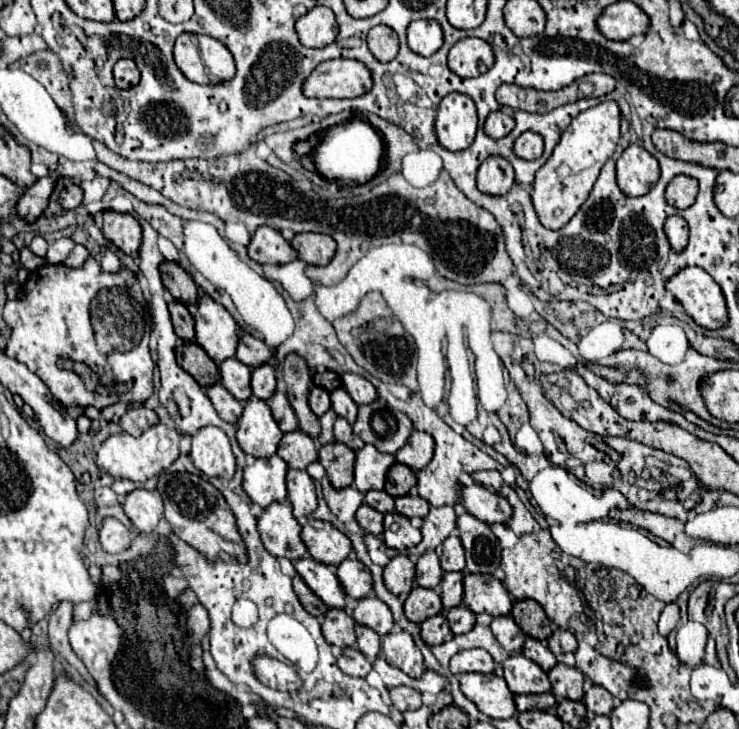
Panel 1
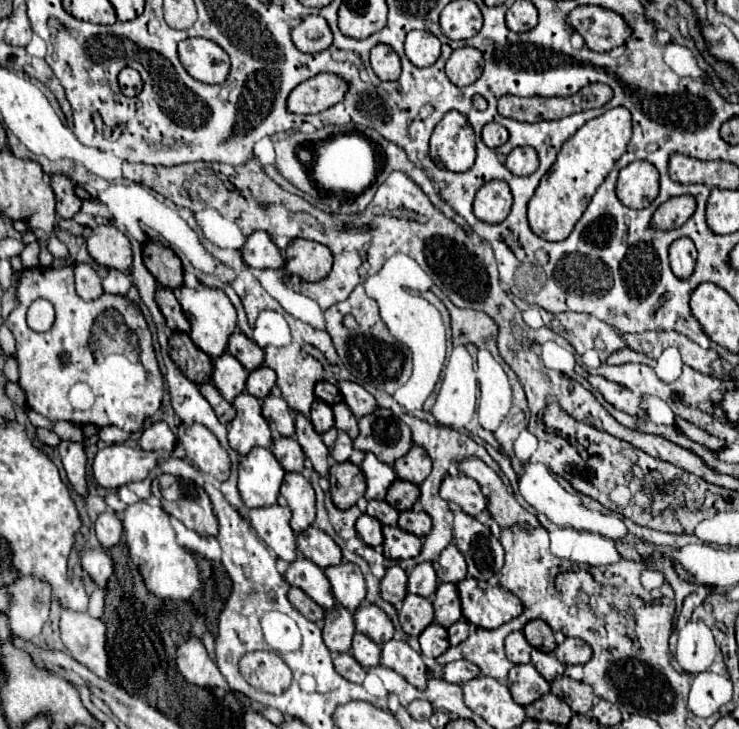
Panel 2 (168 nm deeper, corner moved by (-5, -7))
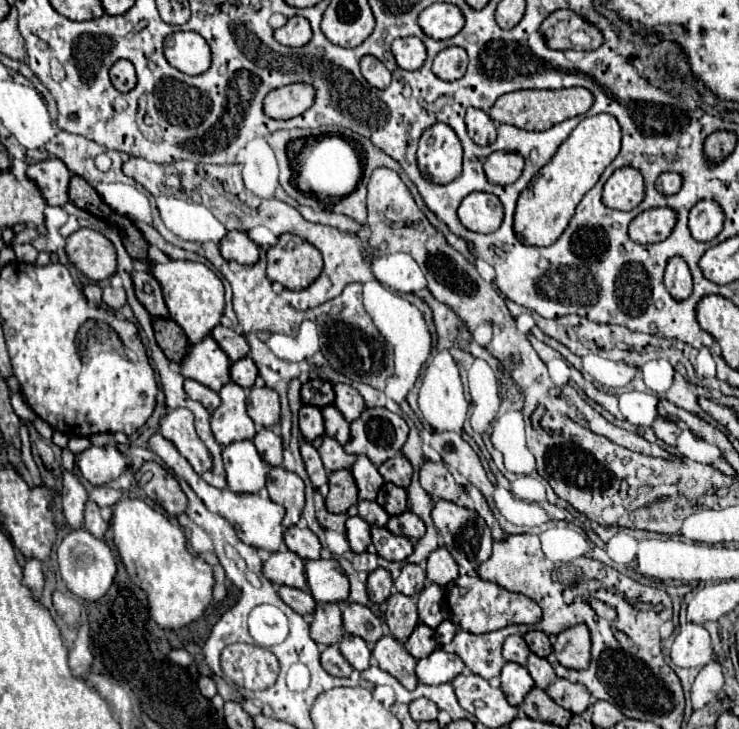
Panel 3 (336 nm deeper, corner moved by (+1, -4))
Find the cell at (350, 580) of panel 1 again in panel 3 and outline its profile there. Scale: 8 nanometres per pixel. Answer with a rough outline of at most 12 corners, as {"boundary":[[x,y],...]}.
{"boundary":[[336,559],[306,561],[310,593],[340,603],[350,583]]}

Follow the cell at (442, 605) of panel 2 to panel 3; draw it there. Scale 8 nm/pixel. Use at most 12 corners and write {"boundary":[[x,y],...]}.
{"boundary":[[436,583],[422,589],[418,615],[436,629],[448,619],[444,589]]}

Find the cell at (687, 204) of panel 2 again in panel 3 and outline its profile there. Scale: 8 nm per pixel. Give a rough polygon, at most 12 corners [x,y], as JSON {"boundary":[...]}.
{"boundary":[[670,207],[642,211],[630,223],[638,243],[666,239],[678,221]]}

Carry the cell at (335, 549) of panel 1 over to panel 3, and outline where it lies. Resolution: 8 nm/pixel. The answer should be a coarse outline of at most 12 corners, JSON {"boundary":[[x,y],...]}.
{"boundary":[[304,525],[288,527],[284,543],[302,559],[320,559],[322,545]]}

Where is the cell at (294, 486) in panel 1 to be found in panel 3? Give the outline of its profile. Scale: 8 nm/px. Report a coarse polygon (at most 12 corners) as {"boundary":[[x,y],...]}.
{"boundary":[[272,467],[266,489],[286,509],[282,525],[296,525],[304,509],[304,481]]}

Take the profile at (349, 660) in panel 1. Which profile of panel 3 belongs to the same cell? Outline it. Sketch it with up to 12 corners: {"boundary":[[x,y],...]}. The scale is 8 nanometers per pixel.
{"boundary":[[338,645],[322,651],[322,667],[332,677],[350,677],[352,665]]}

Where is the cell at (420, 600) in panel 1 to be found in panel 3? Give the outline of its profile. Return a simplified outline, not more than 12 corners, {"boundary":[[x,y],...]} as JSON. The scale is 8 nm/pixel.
{"boundary":[[398,591],[388,597],[386,625],[398,641],[406,641],[418,625],[412,597]]}

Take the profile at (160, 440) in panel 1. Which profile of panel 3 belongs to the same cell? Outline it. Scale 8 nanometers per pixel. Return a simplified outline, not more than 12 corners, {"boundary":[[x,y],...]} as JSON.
{"boundary":[[90,445],[78,459],[92,485],[118,479],[128,467],[116,447]]}

